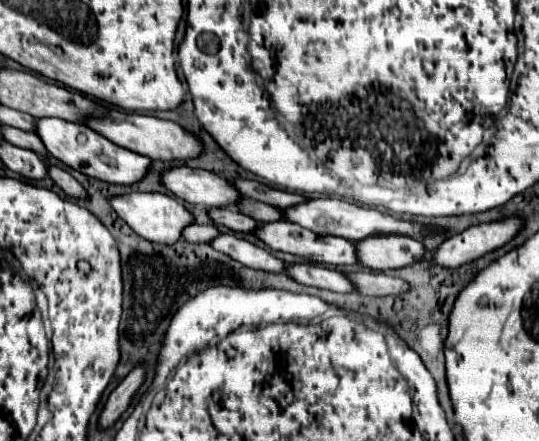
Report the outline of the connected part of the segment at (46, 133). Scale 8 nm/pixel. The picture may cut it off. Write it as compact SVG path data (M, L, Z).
M47 118L47 120L39 120L37 134L43 140L45 148L49 150L49 154L53 154L59 162L67 164L73 170L79 170L81 174L85 174L89 178L95 178L95 180L101 180L107 184L131 186L135 182L141 182L151 168L149 158L139 156L127 148L121 148L121 146L113 144L111 140L107 140L105 136L101 136L99 132L95 132L93 128L87 128L81 124Z

